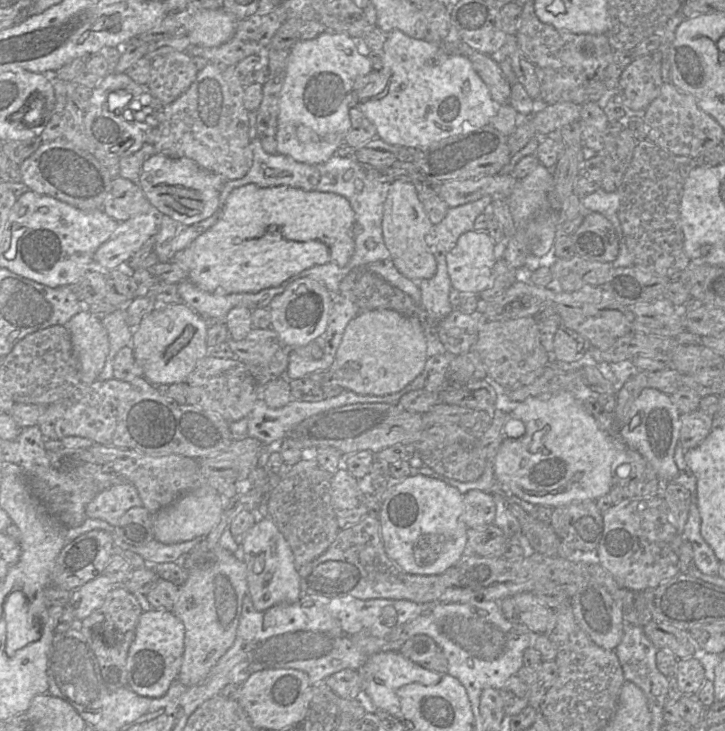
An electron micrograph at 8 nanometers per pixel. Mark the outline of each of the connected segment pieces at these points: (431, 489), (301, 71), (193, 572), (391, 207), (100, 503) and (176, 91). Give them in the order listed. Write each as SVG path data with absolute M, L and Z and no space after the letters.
M421 474L392 481L378 515L387 556L406 573L416 575L441 574L458 563L467 554L463 498L457 488Z
M325 31L317 37L299 41L290 49L284 85L279 99L277 153L305 164L329 160L351 128L349 103L354 83L373 70L368 56L357 49L356 40L343 32Z
M234 554L189 570L188 579L180 586L173 608L173 613L185 627L183 661L177 681L185 686L196 686L206 680L236 639L242 604L247 594L246 567Z
M401 179L392 181L383 206L383 238L395 267L409 279L430 279L436 273L436 259L425 242L432 225L413 183Z
M122 481L98 493L86 506L86 515L116 527L123 514L132 507L143 506L137 489Z
M174 52L151 61L147 89L164 105L175 101L195 81L198 70L186 52Z

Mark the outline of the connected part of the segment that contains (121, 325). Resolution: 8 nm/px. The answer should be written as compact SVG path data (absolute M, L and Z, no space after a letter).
M117 307L114 312L104 317L101 322L107 331L110 348L104 369L98 379L107 381L114 378L113 363L117 353L123 347L133 349L133 335L135 329L132 329L126 323L125 307Z

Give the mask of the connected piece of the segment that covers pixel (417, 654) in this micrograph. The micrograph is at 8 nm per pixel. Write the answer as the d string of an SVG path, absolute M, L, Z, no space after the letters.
M418 634L411 637L398 652L423 668L434 672L447 673L447 659L438 643L428 635Z

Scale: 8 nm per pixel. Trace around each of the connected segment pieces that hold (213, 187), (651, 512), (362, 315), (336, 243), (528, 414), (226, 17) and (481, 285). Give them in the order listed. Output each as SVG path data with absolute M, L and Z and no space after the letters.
M156 153L144 161L140 173L140 187L154 209L177 221L180 226L190 226L212 216L219 206L219 195L225 179L204 170L189 158L170 158Z
M661 495L624 498L603 513L603 521L603 534L596 553L599 564L611 573L620 586L642 592L645 589L654 588L680 573L679 548L685 539L669 522L668 508Z
M392 309L359 312L347 324L330 368L290 380L291 396L297 401L322 401L334 397L339 386L362 395L393 394L423 371L427 358L426 338L418 317Z
M249 183L233 189L217 222L188 247L178 251L169 262L178 264L186 272L187 279L203 291L218 294L257 293L278 287L293 275L317 265L347 265L355 249L354 222L352 206L342 195L291 186L260 188Z
M560 391L548 397L529 397L523 401L518 402L516 408L511 412L506 413L509 419L514 419L522 423L524 432L515 438L504 437L499 445L498 452L493 460L493 469L496 480L501 483L506 489L512 492L520 499L527 501L535 506L560 507L566 506L573 502L579 502L586 499L596 500L598 497L608 494L610 488L614 484L614 474L612 473L613 462L618 455L618 450L627 447L624 441L615 441L611 436L601 429L591 413L587 411L584 404L574 397L574 395L567 391Z
M222 8L195 11L193 27L188 34L191 45L211 48L227 43L234 37L238 21Z
M486 230L463 233L446 254L448 275L452 288L479 294L493 281L495 242Z

